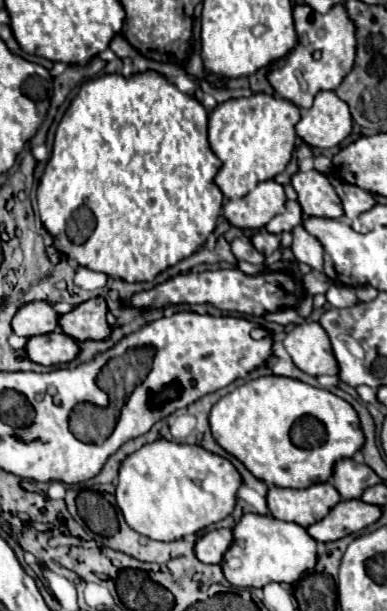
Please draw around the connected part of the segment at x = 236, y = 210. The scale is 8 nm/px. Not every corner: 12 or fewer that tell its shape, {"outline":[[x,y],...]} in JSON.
{"outline":[[261,182],[245,198],[227,200],[227,222],[263,228],[285,208],[283,186]]}

